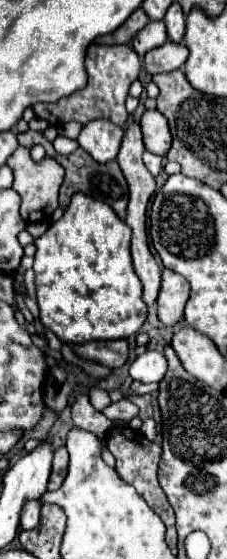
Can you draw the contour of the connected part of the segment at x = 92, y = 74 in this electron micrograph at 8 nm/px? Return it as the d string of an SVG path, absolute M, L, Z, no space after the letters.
M91 43L87 47L85 69L87 69L89 81L81 91L75 91L73 95L57 101L57 103L35 103L33 105L35 117L45 119L51 125L57 125L57 119L61 123L77 121L81 125L85 125L93 119L109 119L115 125L125 125L127 117L129 117L127 109L125 109L125 99L127 99L129 85L139 77L139 71L141 71L139 55L133 51L131 45L97 45L97 43Z

